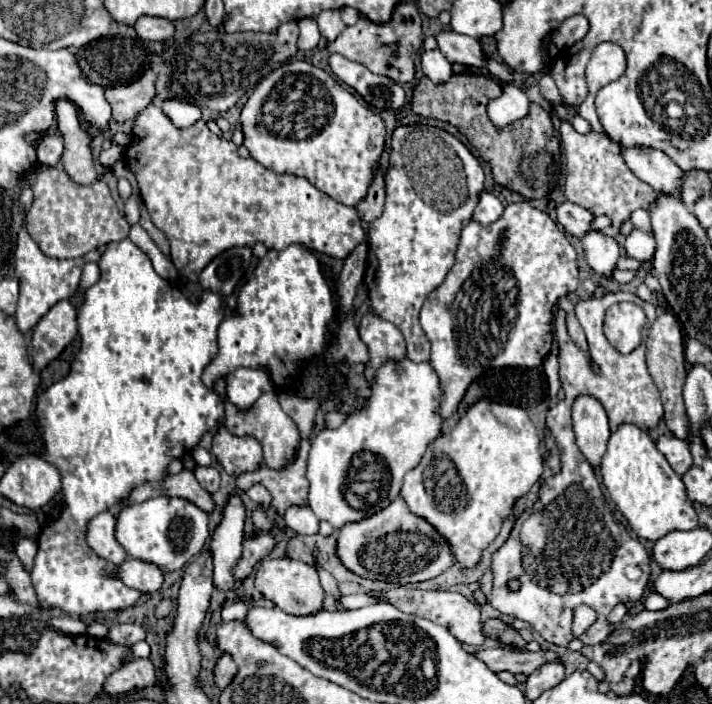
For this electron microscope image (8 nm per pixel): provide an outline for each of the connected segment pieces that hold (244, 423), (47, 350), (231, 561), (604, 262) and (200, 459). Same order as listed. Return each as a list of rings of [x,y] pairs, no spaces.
[[[266,392],[262,394],[248,410],[236,410],[236,408],[230,408],[224,416],[224,422],[228,426],[228,430],[236,436],[254,436],[262,448],[264,448],[264,464],[268,464],[268,468],[284,468],[296,454],[296,448],[298,448],[298,428],[296,424],[290,420],[290,416],[286,416],[286,412],[280,408],[280,402],[276,398],[274,392]]]
[[[68,300],[56,302],[36,324],[32,334],[32,366],[40,372],[76,336],[76,310]]]
[[[230,494],[222,510],[222,520],[212,532],[210,552],[214,556],[214,586],[222,592],[238,588],[238,580],[232,576],[232,568],[242,556],[246,508],[238,494]]]
[[[588,232],[582,238],[582,246],[588,266],[600,276],[612,276],[620,256],[618,242],[602,232]]]
[[[196,446],[190,454],[192,454],[192,458],[196,460],[196,464],[198,464],[198,466],[212,466],[212,456],[210,456],[210,452],[208,452],[208,450],[204,450],[204,448]]]

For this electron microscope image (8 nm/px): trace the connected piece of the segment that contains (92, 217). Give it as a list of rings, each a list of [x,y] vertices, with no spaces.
[[[52,166],[36,174],[34,202],[26,214],[26,230],[46,256],[80,258],[90,250],[124,240],[130,224],[118,212],[104,180],[96,180],[90,186],[78,186],[60,166]]]

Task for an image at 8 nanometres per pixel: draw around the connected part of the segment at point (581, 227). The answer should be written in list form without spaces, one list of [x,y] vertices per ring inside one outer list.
[[[566,200],[566,202],[556,206],[556,218],[558,218],[558,224],[562,224],[562,228],[568,234],[572,234],[576,238],[582,238],[588,232],[594,216],[586,208]]]

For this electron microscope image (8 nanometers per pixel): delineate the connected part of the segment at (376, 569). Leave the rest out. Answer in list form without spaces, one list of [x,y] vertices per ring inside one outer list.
[[[396,498],[378,514],[354,524],[346,524],[338,532],[338,558],[358,576],[408,584],[436,578],[448,570],[454,564],[454,550],[450,550],[450,542],[446,542],[446,538],[442,538],[442,534],[438,534],[430,522],[412,514],[406,502]]]

